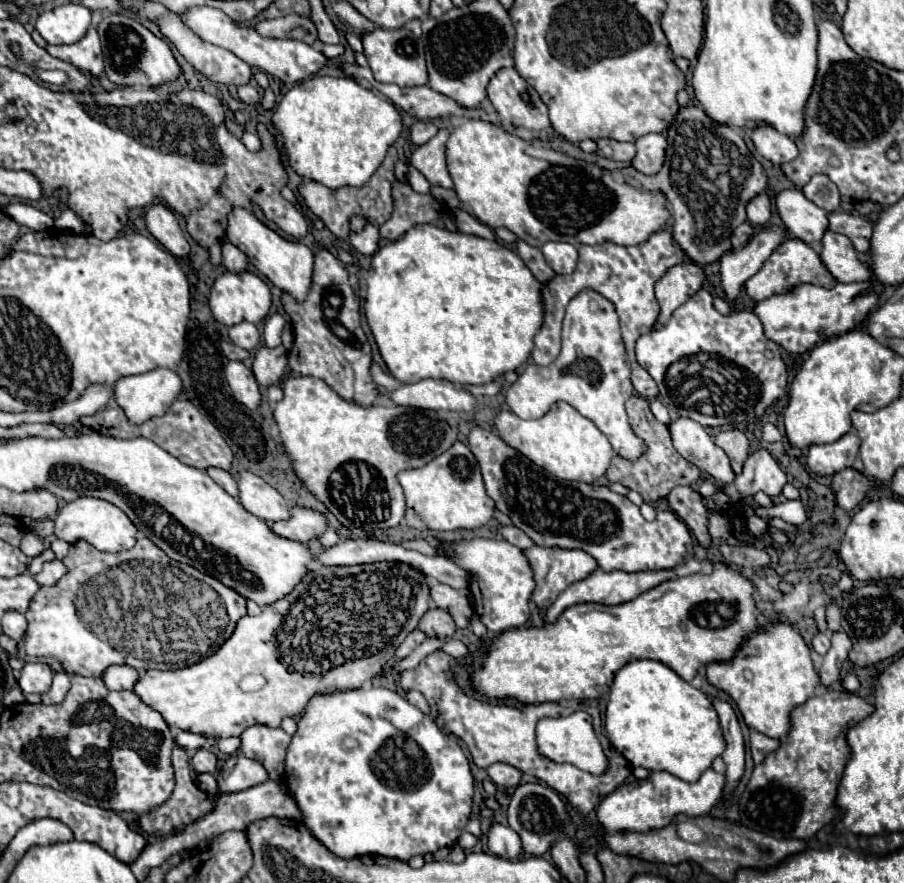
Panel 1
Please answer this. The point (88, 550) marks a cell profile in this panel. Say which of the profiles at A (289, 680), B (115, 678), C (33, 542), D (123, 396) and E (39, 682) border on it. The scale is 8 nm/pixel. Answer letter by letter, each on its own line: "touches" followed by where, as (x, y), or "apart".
A: touches (203, 658)
B: touches (121, 664)
C: apart
D: apart
E: touches (38, 662)

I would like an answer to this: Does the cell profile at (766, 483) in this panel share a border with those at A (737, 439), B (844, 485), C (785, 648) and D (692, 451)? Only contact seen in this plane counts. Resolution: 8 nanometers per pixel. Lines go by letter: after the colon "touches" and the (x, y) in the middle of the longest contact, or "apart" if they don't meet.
A: touches (744, 463)
B: apart
C: apart
D: touches (730, 483)

